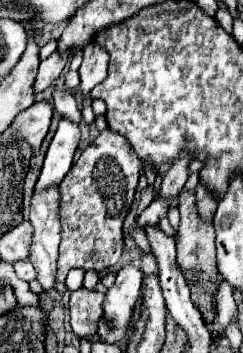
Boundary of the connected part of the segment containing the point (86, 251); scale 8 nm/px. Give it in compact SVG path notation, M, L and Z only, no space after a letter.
M103 130L91 146L83 150L71 166L61 190L61 244L57 260L57 282L65 282L71 268L107 270L115 266L123 252L123 220L131 208L135 186L141 172L141 162L131 144L113 130Z

